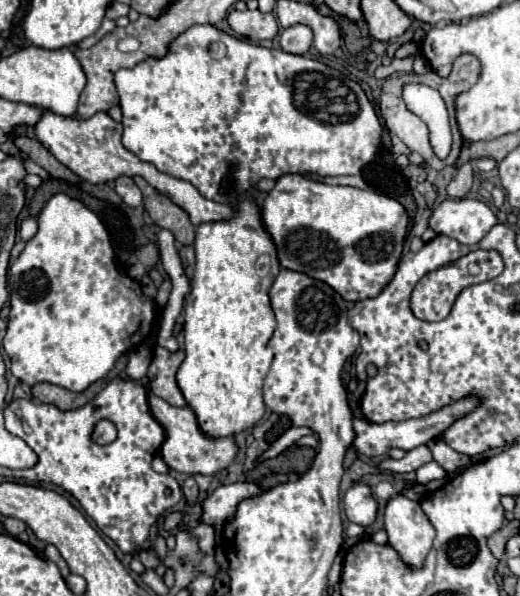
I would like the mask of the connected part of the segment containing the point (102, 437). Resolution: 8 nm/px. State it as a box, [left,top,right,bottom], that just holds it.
[92,421,116,445]

